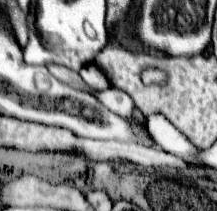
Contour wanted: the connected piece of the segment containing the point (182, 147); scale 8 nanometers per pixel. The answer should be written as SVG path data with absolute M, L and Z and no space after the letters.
M150 115L146 119L146 123L148 123L148 131L156 139L156 143L160 143L164 147L164 151L174 153L176 157L180 157L192 165L200 165L196 161L198 149L194 145L190 145L188 139L164 115Z

